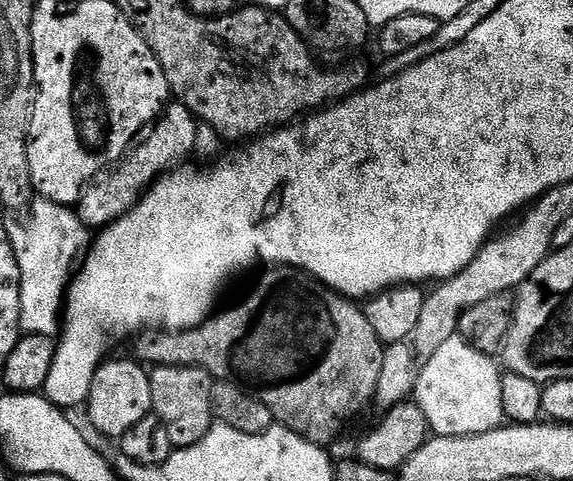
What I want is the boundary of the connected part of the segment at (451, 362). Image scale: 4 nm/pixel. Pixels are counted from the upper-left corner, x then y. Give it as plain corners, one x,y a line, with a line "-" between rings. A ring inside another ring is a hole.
462,336
449,338
433,354
415,387
416,404
425,410
436,436
476,436
500,427
505,417
501,406
501,368
486,352
477,350

